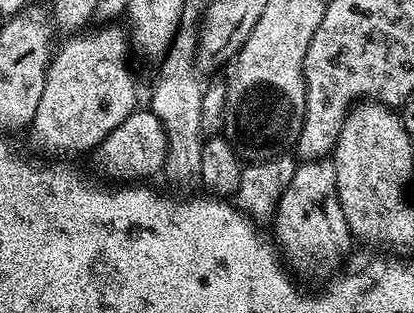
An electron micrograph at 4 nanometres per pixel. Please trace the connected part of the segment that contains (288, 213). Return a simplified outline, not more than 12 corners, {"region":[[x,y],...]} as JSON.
{"region":[[332,158],[298,162],[277,206],[276,246],[325,281],[355,239]]}

